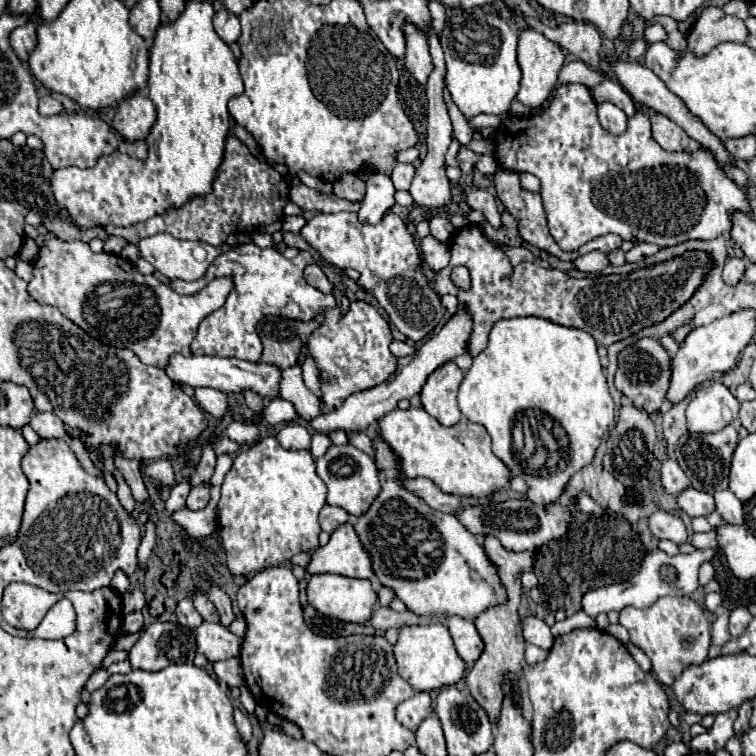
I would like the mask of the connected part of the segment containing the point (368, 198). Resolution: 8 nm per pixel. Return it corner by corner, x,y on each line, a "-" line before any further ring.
371,174
367,178
367,194
361,202
359,210
359,220
363,224
377,224
383,214
393,206
393,196
395,196
395,186
389,176
383,174

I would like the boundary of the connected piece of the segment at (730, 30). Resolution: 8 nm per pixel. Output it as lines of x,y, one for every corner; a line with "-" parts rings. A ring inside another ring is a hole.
709,6
687,34
687,48
697,56
705,56
721,42
747,42
747,36
749,32
741,18
733,18
721,8

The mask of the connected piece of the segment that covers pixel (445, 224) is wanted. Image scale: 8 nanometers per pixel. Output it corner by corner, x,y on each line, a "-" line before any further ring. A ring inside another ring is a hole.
435,216
435,218
431,218
429,224
431,224
431,236
433,236
435,240
439,240
441,244
449,244
451,236
455,234
453,224
451,224
447,218
443,218
443,216

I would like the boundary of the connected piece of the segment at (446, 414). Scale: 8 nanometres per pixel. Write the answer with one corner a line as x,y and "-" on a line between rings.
447,362
427,378
421,390
423,408
443,426
453,426
461,420
461,410
457,406
457,390
461,380
463,370
455,362

